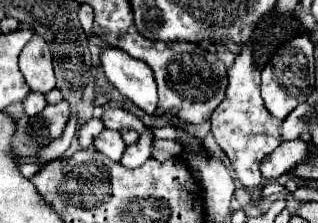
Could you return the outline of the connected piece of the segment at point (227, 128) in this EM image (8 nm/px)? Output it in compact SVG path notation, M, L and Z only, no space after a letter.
M250 40L244 42L240 46L240 52L234 60L234 64L228 70L228 90L226 90L226 98L218 104L218 108L212 112L210 122L212 122L212 134L218 142L218 146L224 150L224 154L228 156L238 180L242 182L242 186L246 188L246 192L252 198L252 206L258 206L262 196L262 174L258 170L258 164L262 162L264 156L268 156L270 152L274 152L284 140L282 140L282 120L274 118L268 108L264 106L264 100L260 96L260 72L256 70L254 62L252 62L252 44Z

